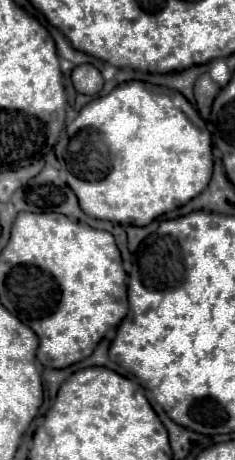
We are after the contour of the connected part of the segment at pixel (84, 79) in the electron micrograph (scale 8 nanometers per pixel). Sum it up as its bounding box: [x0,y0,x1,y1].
[72,64,104,94]

